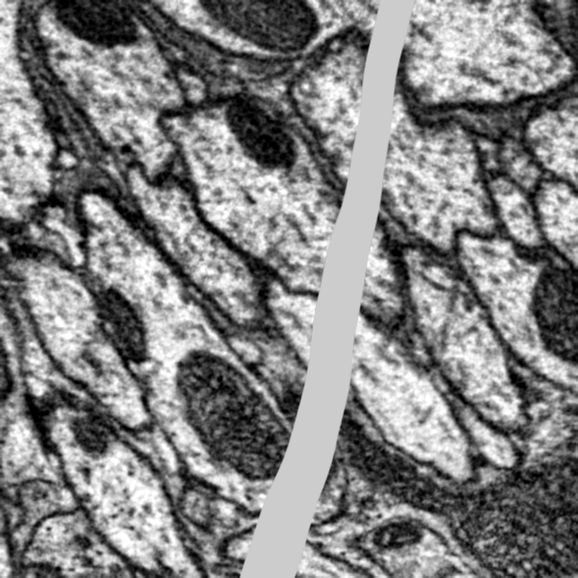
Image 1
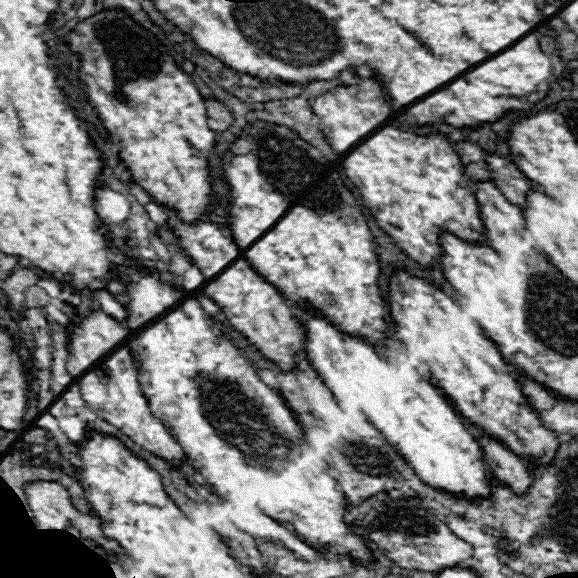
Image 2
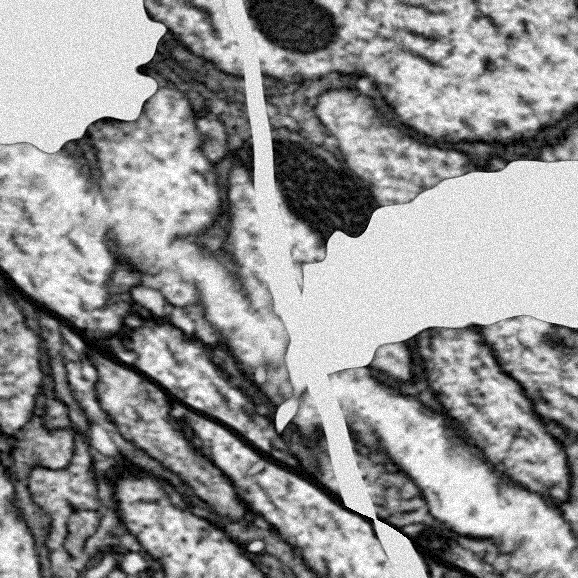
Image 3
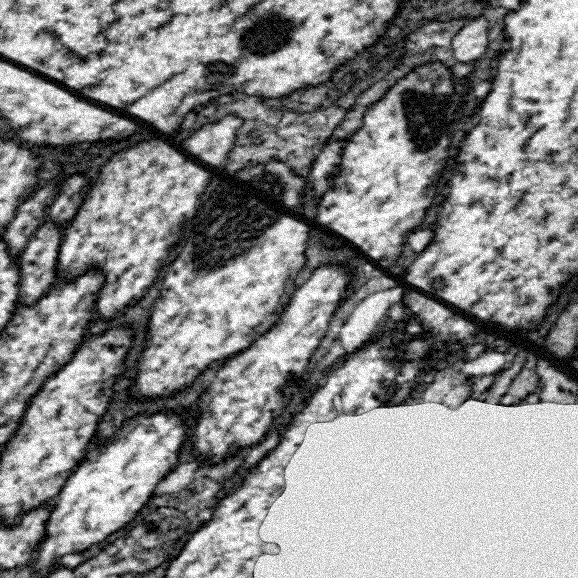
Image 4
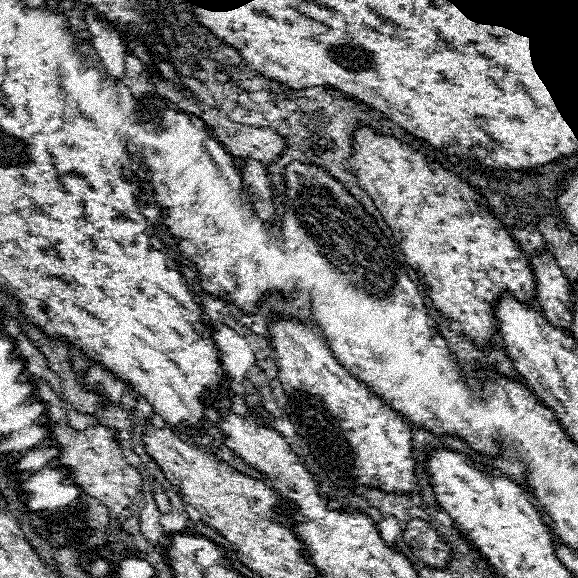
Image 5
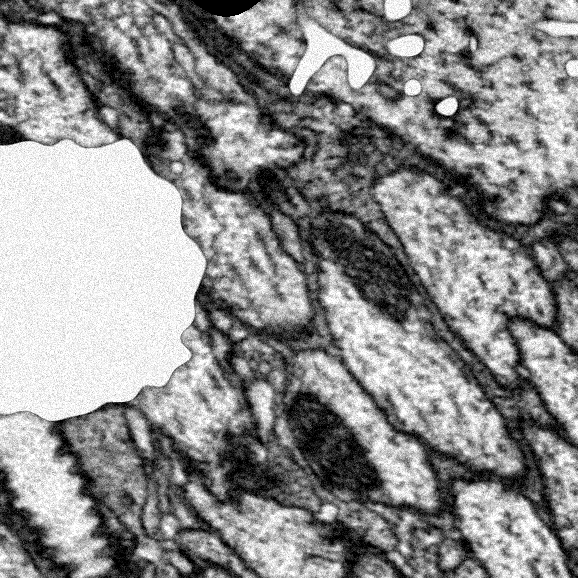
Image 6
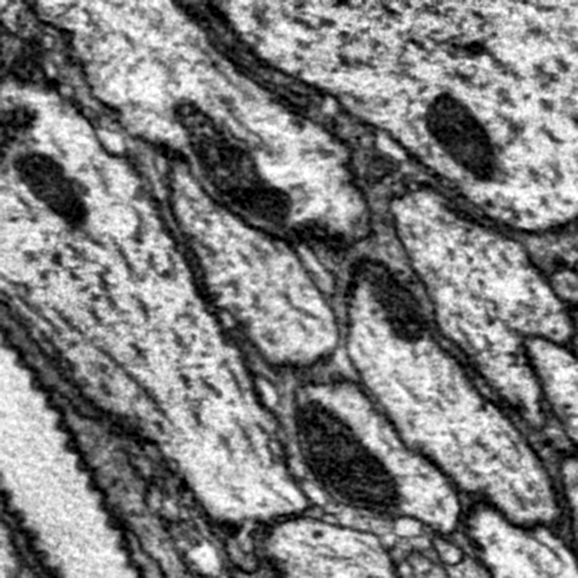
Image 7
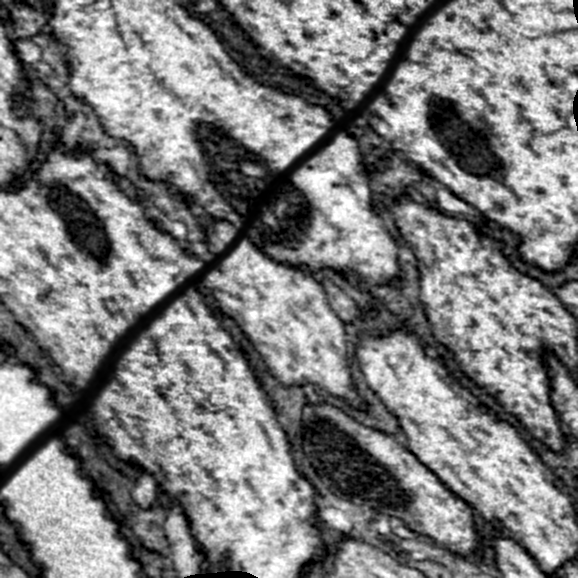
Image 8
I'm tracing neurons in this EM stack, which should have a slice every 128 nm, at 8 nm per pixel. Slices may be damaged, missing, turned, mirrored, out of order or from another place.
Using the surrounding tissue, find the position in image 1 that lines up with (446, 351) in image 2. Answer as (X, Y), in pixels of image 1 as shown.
(470, 370)

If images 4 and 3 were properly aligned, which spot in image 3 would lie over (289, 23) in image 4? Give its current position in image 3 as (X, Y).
(281, 15)

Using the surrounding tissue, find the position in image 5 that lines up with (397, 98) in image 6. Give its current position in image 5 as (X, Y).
(391, 93)

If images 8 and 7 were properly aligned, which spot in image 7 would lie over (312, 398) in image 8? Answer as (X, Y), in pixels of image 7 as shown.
(320, 405)

